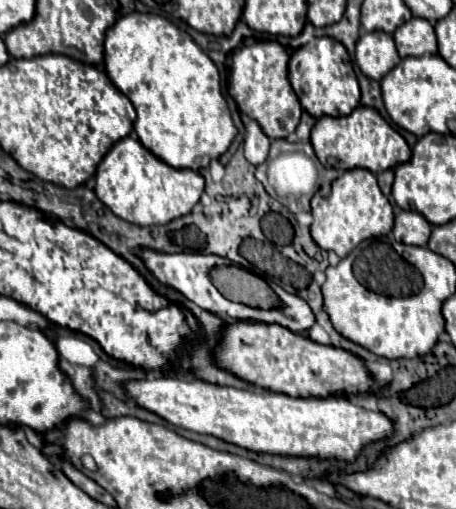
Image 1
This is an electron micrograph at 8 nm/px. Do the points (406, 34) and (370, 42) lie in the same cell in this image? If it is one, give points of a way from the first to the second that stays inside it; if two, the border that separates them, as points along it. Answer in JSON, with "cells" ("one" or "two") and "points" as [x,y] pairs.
{"cells":"two","points":[[392,34],[393,39],[395,40],[397,51],[399,52],[399,55],[402,58]]}

